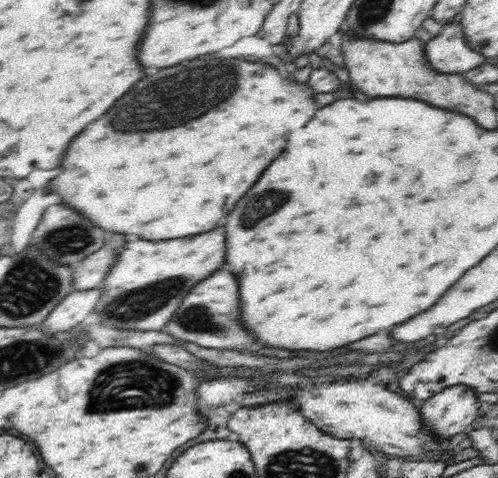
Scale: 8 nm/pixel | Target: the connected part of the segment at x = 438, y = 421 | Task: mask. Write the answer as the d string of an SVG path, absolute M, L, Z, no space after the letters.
M454 384L434 394L422 408L427 424L445 438L469 430L480 415L480 393L468 384Z

